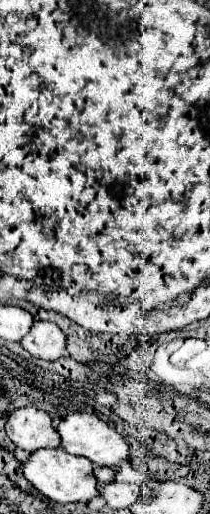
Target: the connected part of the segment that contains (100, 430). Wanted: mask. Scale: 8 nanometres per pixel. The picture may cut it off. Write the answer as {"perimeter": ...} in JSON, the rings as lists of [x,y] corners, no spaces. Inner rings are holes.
{"perimeter":[[[69,413],[67,417],[61,419],[57,425],[57,433],[61,435],[61,447],[71,453],[71,455],[81,455],[87,457],[95,465],[105,465],[105,467],[117,467],[123,461],[129,461],[129,443],[125,437],[121,437],[113,427],[109,427],[105,421],[101,421],[97,415],[89,413]]]}

